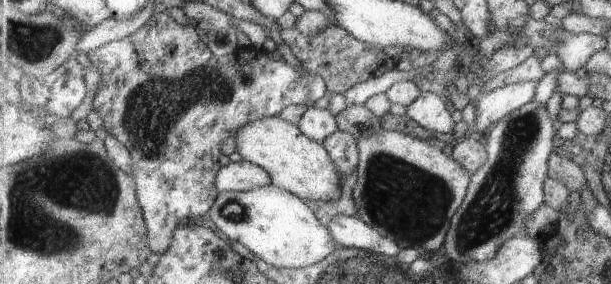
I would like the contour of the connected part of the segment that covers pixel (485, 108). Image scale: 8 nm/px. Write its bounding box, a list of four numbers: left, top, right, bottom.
[466,80,540,132]

